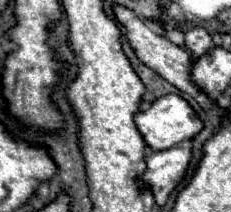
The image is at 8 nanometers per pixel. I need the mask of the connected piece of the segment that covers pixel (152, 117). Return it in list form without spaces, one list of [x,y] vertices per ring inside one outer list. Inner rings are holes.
[[[179,94],[157,98],[149,110],[135,116],[135,124],[153,150],[167,150],[201,132],[203,120]]]

